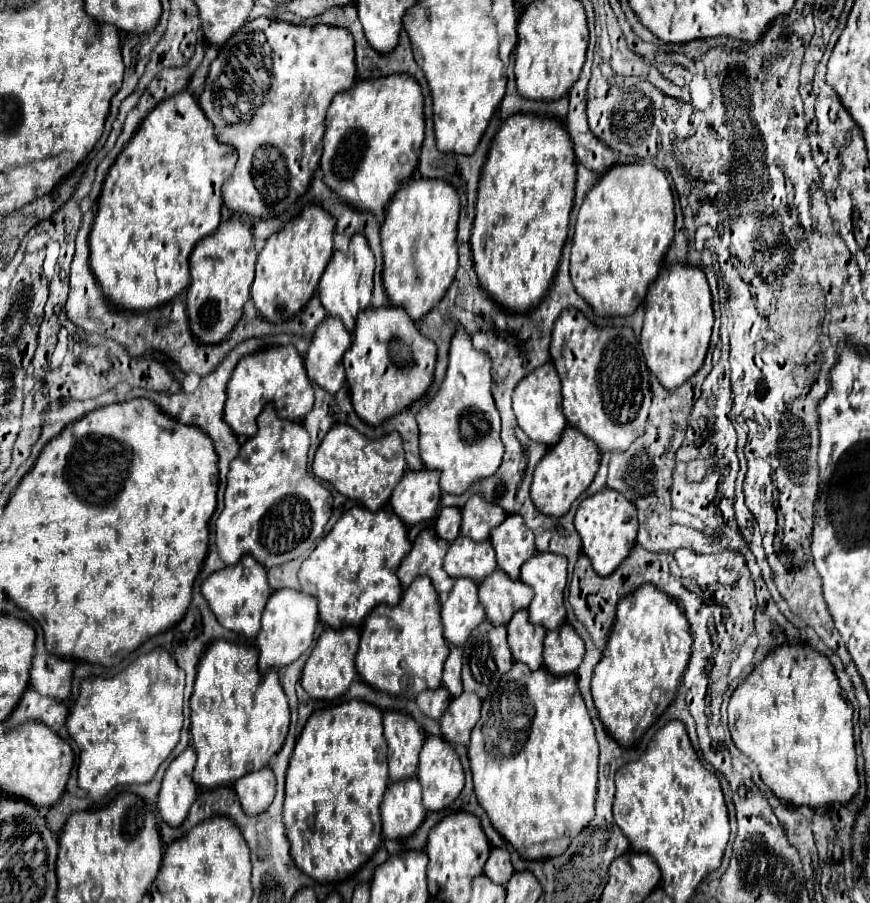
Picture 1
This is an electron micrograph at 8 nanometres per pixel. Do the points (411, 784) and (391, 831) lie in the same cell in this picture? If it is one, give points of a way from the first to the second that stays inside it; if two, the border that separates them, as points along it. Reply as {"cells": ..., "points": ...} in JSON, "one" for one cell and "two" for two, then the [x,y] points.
{"cells":"one","points":[[408,802],[391,815]]}

